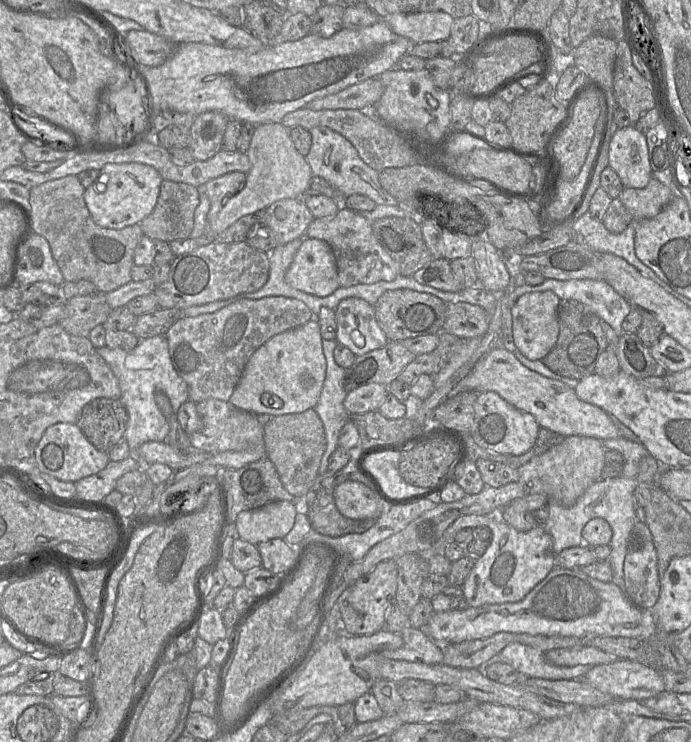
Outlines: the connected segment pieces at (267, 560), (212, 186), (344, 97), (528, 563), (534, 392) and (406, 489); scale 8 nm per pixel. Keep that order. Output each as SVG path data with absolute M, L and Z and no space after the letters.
M275 538L256 545L262 566L274 574L282 574L293 563L298 545L289 545L283 538Z
M239 171L229 172L214 178L203 185L210 201L207 222L214 221L224 204L240 192L246 183L246 174Z
M370 78L348 86L335 93L314 99L306 107L319 110L358 109L372 110L374 104L381 98L385 90L378 78Z
M472 514L459 517L447 528L436 544L430 549L422 551L420 556L428 561L436 554L443 554L445 547L455 542L456 534L467 527L487 527L492 532L492 541L489 547L476 560L470 574L461 586L468 607L518 602L556 567L553 539L544 526L536 525L529 531L519 531L504 522L498 514Z
M503 347L491 350L474 365L463 378L463 389L467 392L495 392L515 408L532 414L540 427L564 437L580 435L601 441L621 437L609 413L580 400L575 390L564 382L526 368Z
M384 451L369 455L364 468L379 482L383 491L390 497L401 498L423 492L425 488L408 484L400 475L401 454L397 451Z

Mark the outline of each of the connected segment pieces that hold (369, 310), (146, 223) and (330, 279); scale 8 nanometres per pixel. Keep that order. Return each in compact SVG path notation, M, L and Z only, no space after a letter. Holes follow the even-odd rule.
M359 298L343 299L335 308L337 324L336 342L347 347L355 356L364 355L384 347L389 341L380 328L373 306ZM359 330L365 338L365 344L358 347L350 333Z
M163 180L154 210L139 224L144 235L152 240L170 243L189 238L198 204L198 188L186 183Z
M302 238L301 246L285 274L292 288L326 297L339 287L336 259L331 247L315 238Z

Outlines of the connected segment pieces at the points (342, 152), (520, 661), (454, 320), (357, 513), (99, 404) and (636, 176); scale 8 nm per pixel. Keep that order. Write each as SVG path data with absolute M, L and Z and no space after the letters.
M325 126L313 127L308 131L311 135L311 147L305 158L313 176L326 180L342 196L360 194L370 198L377 204L372 211L357 213L370 223L387 217L411 218L419 225L423 223L425 220L423 216L401 207L399 202L382 188L379 182L379 172L363 162L357 150L347 139Z
M512 642L499 653L498 660L512 665L523 677L549 680L573 680L582 678L591 668L588 665L556 666L545 660L545 653L534 647Z
M448 303L442 330L460 339L476 338L487 332L489 323L490 314L479 306Z
M346 480L334 489L338 511L354 520L377 520L387 507L386 503L370 487L354 480Z
M101 397L82 408L76 425L96 449L108 452L124 437L127 423L121 400Z
M631 125L619 128L611 138L608 166L620 177L624 188L645 188L652 178L646 135Z

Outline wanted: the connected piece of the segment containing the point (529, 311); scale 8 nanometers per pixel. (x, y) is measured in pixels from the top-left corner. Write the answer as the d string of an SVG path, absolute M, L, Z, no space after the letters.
M552 291L529 292L520 296L512 307L512 334L517 349L529 360L543 359L555 346L558 335L560 298Z

